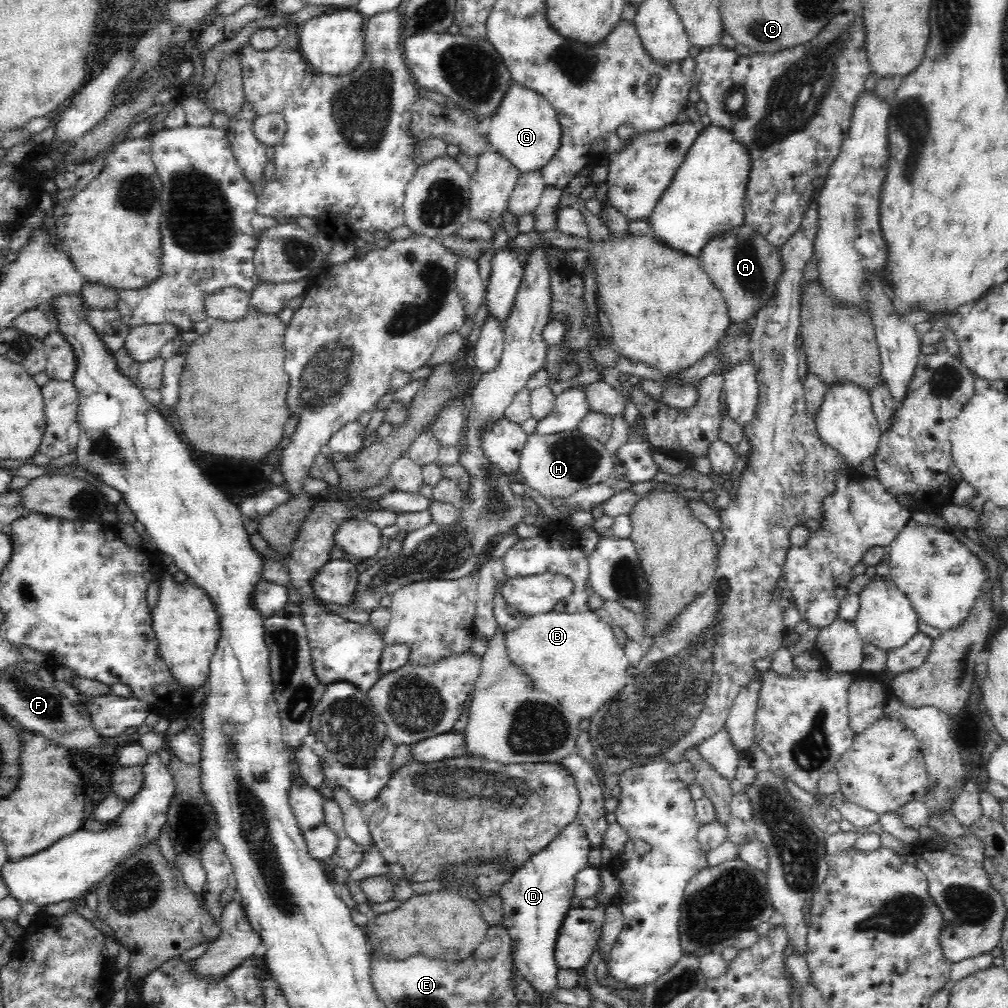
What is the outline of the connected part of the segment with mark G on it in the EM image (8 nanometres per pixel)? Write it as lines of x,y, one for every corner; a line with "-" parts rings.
517,82
506,90
491,120
487,134
490,148
507,158
520,173
542,169
561,145
561,127
553,106
535,90
527,89

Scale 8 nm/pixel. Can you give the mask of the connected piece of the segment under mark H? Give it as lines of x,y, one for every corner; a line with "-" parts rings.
574,430
554,434
535,432
526,438
518,470
523,483
546,498
566,498
581,488
612,479
613,460
604,444
593,436

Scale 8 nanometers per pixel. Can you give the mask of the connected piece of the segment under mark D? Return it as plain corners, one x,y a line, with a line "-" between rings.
577,820
565,826
546,848
533,855
525,864
511,876
510,882
502,886
499,893
503,904
503,923
513,943
513,964
522,976
535,988
535,991
548,998
548,1004
552,1000
552,994
559,986
557,983
558,965
554,957
555,943
557,942
558,929
561,928
565,915
569,912
570,900
574,894
574,882
576,874
588,866
588,853
591,845
581,833

